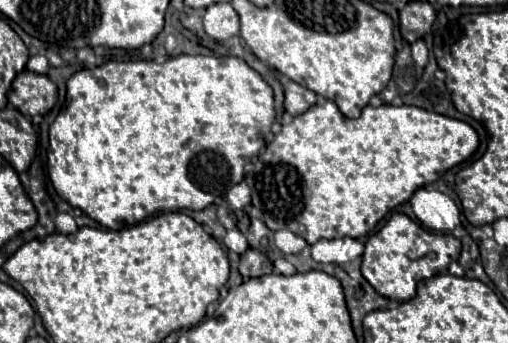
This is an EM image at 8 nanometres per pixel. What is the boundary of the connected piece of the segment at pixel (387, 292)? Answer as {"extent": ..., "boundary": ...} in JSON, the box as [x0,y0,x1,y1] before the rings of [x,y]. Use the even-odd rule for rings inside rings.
{"extent":[361,213,461,303],"boundary":[[[393,213],[389,221],[367,239],[363,251],[361,275],[371,283],[371,287],[379,295],[403,303],[415,297],[419,281],[445,273],[449,263],[457,261],[459,253],[461,253],[461,241],[451,233],[429,231],[419,223],[415,223],[411,217],[403,213]]]}

